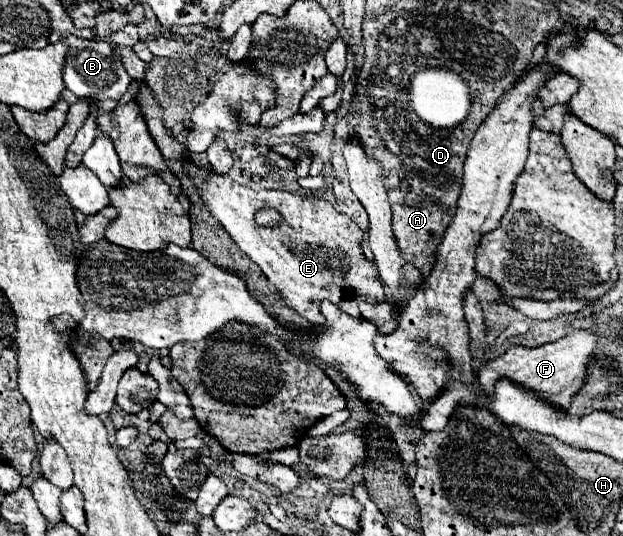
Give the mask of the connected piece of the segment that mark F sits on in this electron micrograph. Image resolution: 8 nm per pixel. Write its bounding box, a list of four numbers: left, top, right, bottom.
[478,330,598,410]

